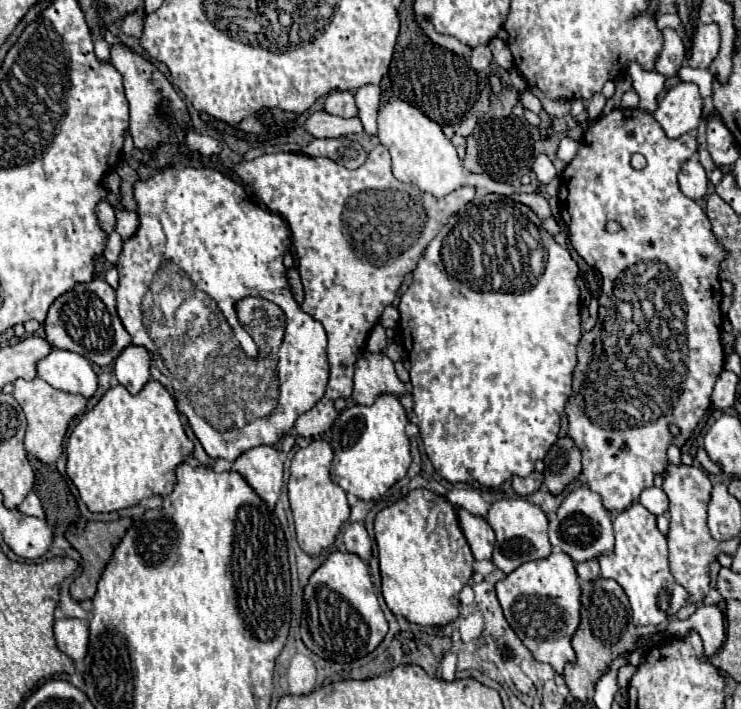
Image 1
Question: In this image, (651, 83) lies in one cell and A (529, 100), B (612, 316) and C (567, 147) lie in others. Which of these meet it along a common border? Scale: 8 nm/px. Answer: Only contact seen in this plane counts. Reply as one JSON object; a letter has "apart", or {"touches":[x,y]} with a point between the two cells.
{"A":"apart","B":{"touches":[644,110]},"C":"apart"}

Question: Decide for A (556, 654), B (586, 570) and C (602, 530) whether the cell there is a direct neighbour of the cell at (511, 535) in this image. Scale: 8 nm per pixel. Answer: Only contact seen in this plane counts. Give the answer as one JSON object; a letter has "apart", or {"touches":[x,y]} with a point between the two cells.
{"A":{"touches":[529,561]},"B":"apart","C":{"touches":[548,535]}}

